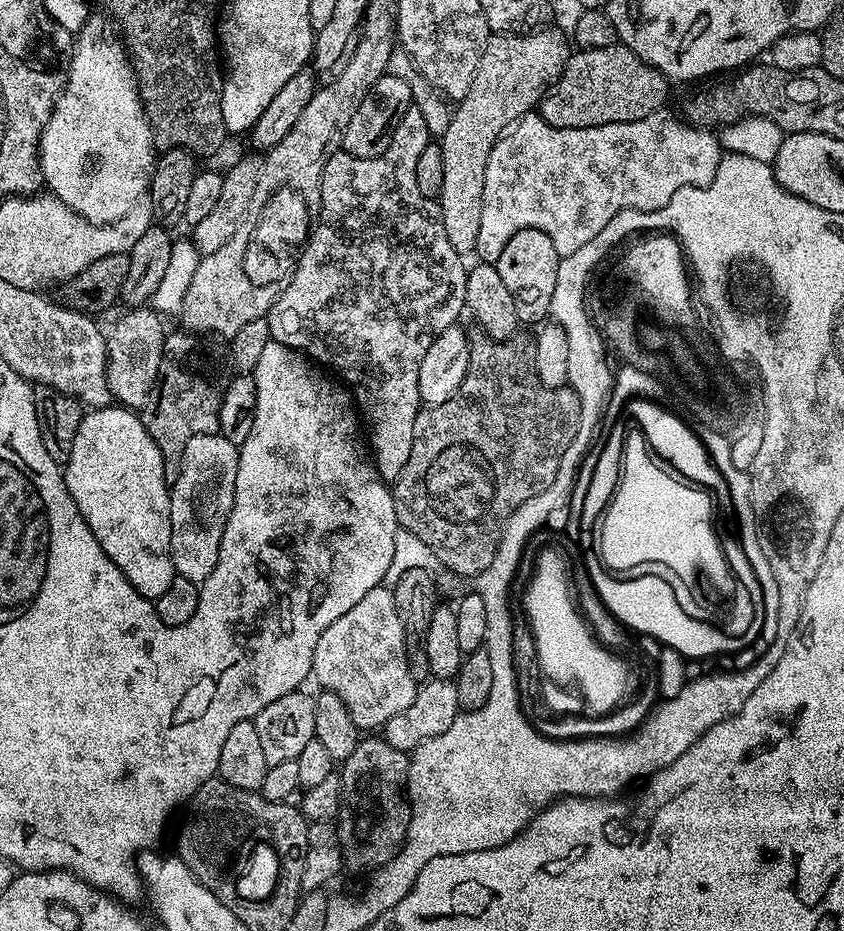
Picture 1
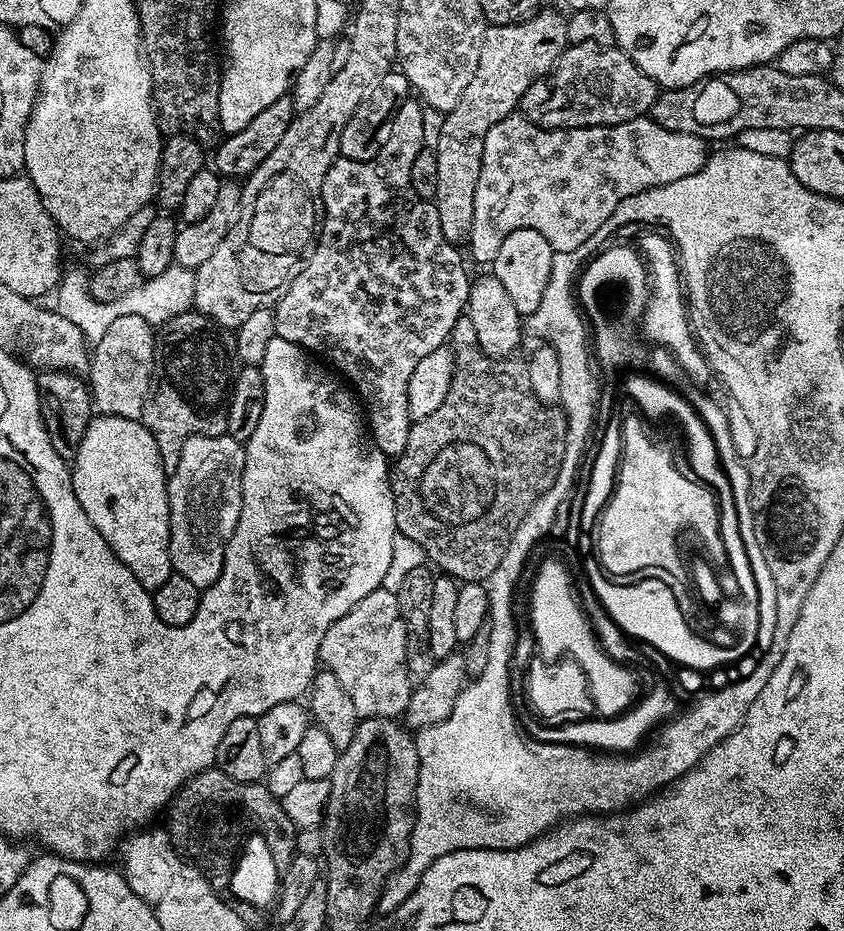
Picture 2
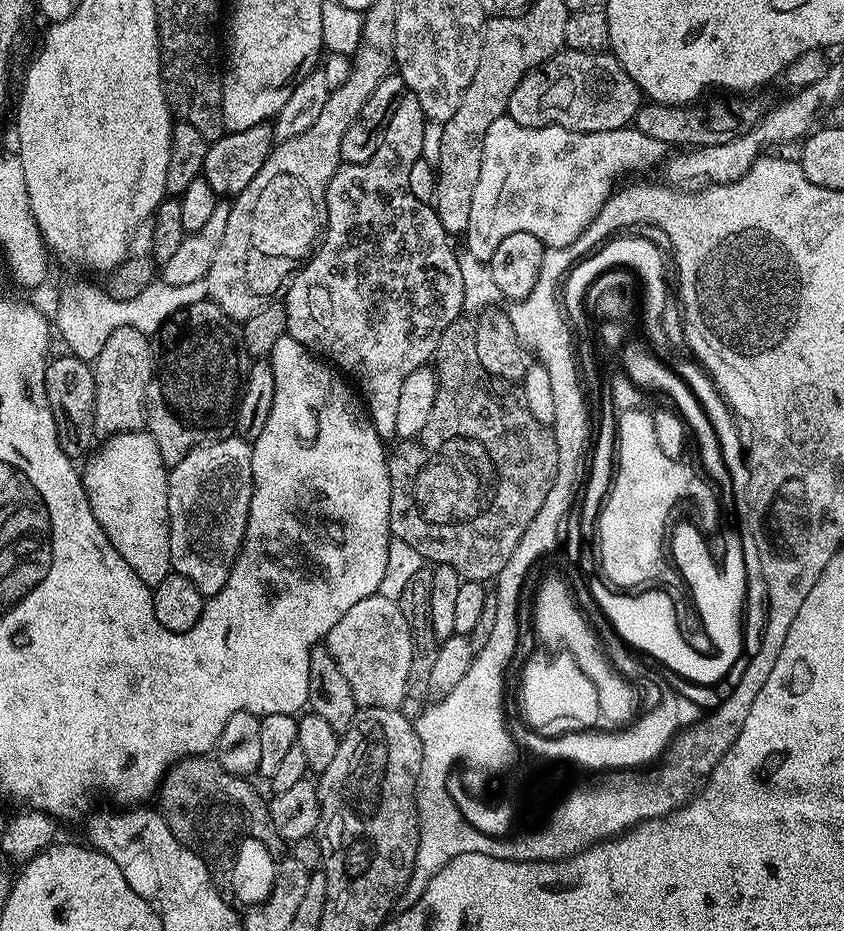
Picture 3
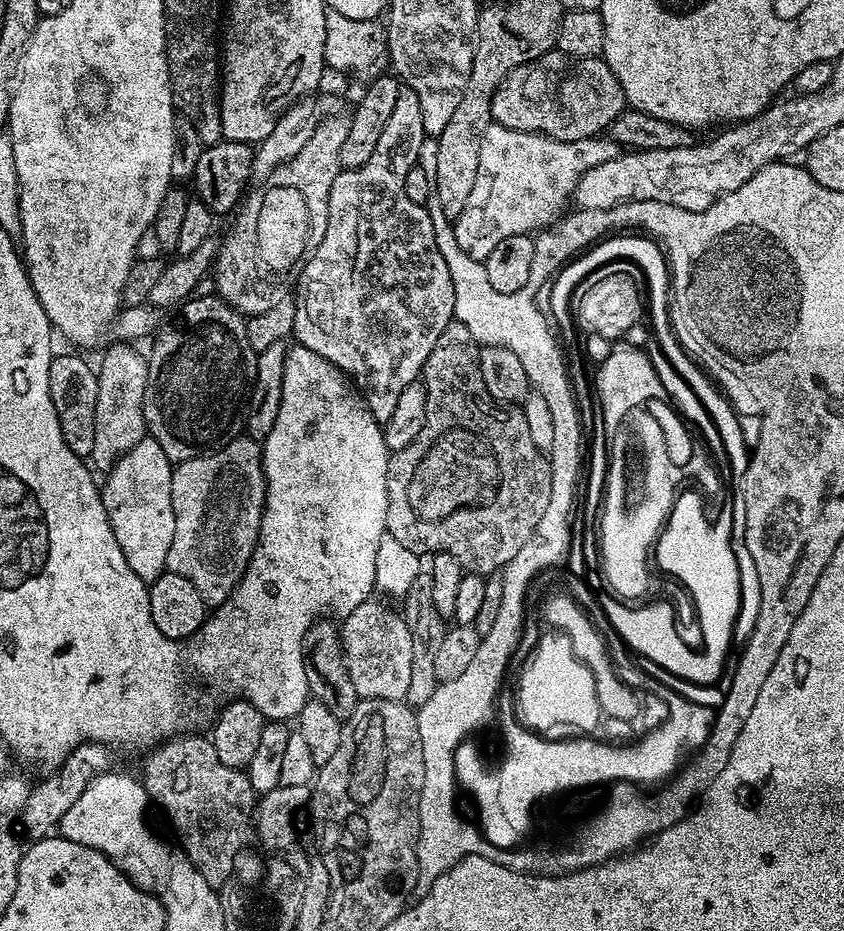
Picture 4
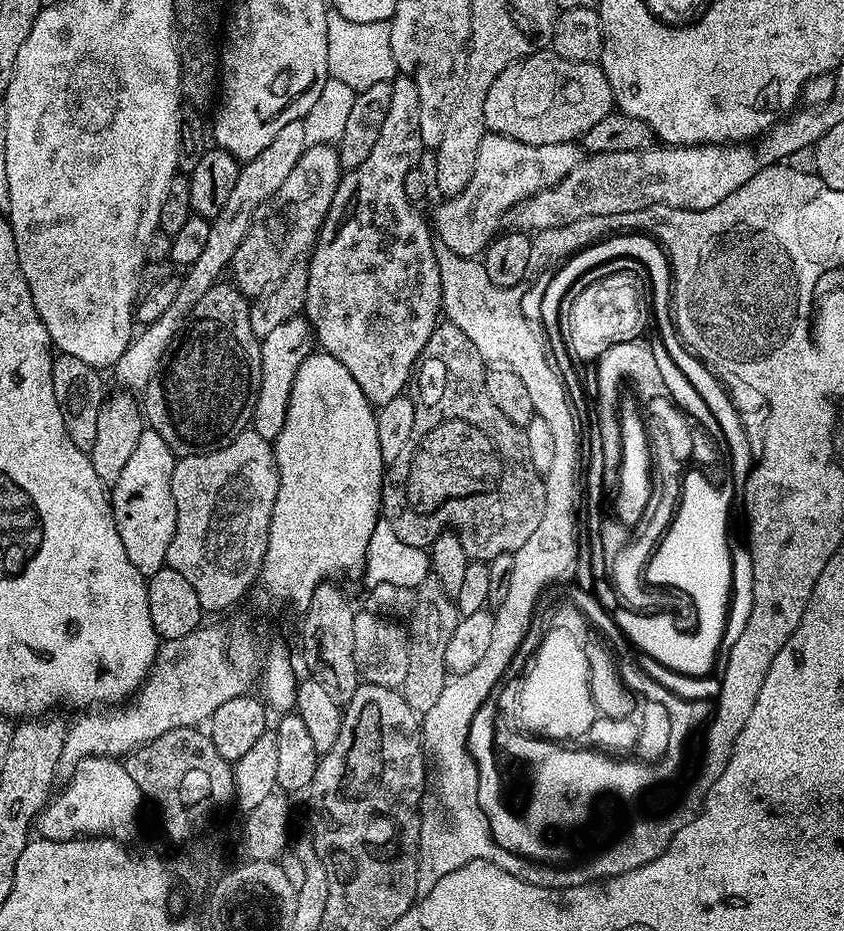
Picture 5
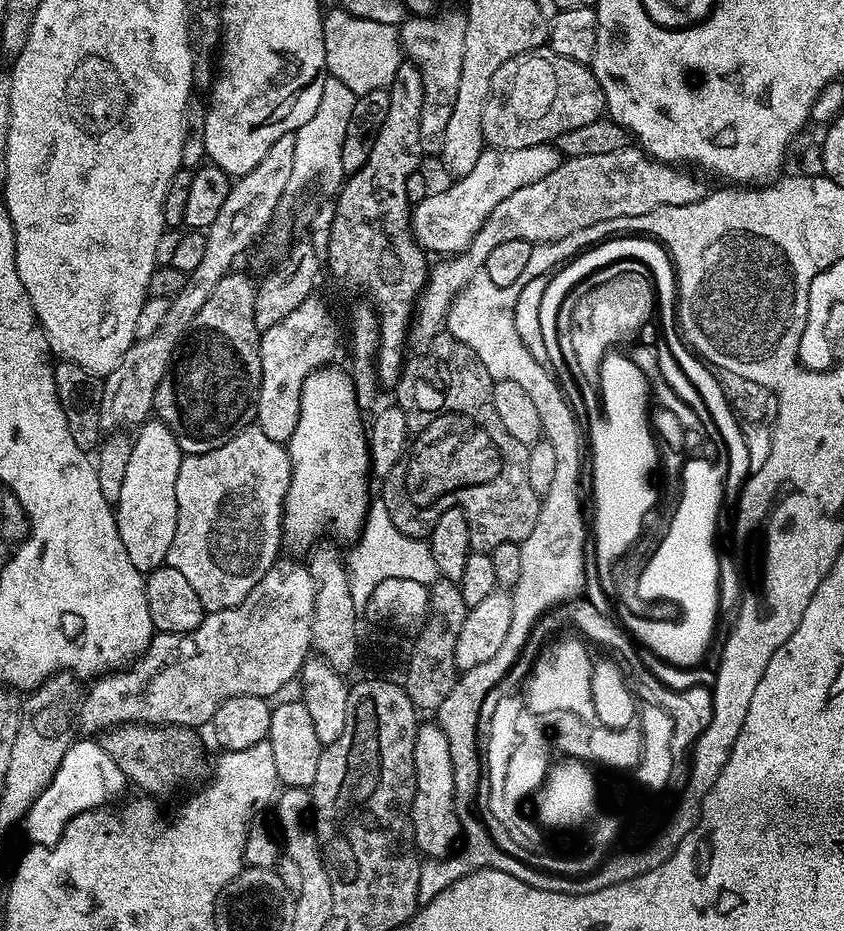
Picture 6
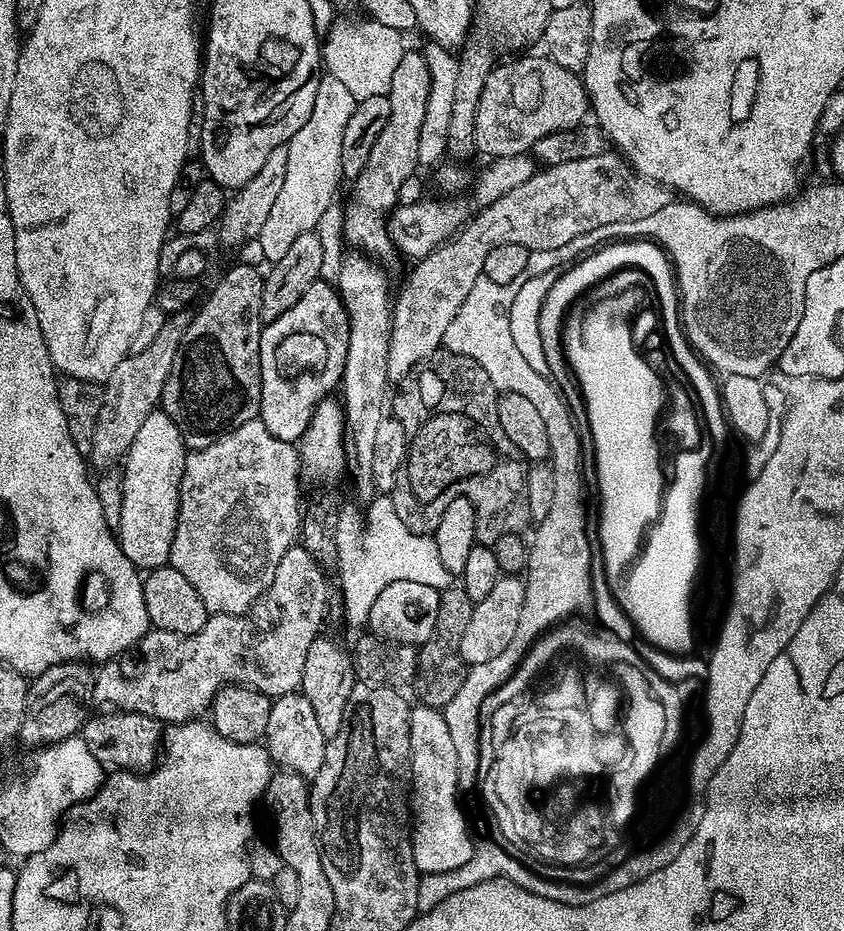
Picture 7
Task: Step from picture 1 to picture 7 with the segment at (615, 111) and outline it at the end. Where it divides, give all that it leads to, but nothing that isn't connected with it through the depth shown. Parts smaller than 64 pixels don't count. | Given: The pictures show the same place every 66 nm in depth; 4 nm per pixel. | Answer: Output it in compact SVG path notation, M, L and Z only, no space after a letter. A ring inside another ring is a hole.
M547 54L524 56L509 64L497 63L478 98L478 110L474 114L475 151L488 156L484 158L531 153L538 138L585 123L589 112L583 79L558 66Z

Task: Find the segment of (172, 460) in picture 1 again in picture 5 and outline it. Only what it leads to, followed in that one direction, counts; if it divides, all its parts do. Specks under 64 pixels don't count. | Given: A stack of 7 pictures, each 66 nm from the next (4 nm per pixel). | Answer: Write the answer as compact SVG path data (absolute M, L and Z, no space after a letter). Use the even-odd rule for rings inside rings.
M221 282L206 290L206 294L202 294L198 301L198 306L194 306L185 320L183 328L172 339L160 369L144 387L142 415L147 427L162 434L166 446L170 446L177 457L213 452L214 449L229 444L237 434L251 425L262 374L262 358L260 340L254 330L250 330L249 307L249 297L243 296L231 282Z

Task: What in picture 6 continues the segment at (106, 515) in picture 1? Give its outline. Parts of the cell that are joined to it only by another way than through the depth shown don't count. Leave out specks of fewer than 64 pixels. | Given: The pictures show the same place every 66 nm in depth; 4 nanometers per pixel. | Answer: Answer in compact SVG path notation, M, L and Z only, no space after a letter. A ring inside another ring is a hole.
M152 418L139 425L130 450L130 462L126 466L126 478L122 478L122 494L118 494L114 511L126 555L136 569L145 574L167 561L170 542L174 542L174 526L178 518L176 483L181 459L176 435L160 420Z

